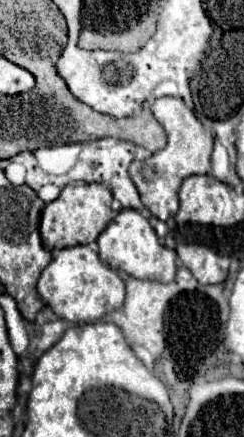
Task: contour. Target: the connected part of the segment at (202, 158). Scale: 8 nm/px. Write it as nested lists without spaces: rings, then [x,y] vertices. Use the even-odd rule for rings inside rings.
[[[157,98],[151,104],[153,116],[165,128],[169,142],[161,152],[154,153],[145,160],[134,160],[129,166],[129,176],[137,186],[143,204],[151,210],[151,214],[159,220],[169,220],[179,210],[179,186],[187,176],[207,174],[211,170],[211,152],[213,152],[213,134],[203,128],[203,124],[195,118],[193,110],[181,98]]]

